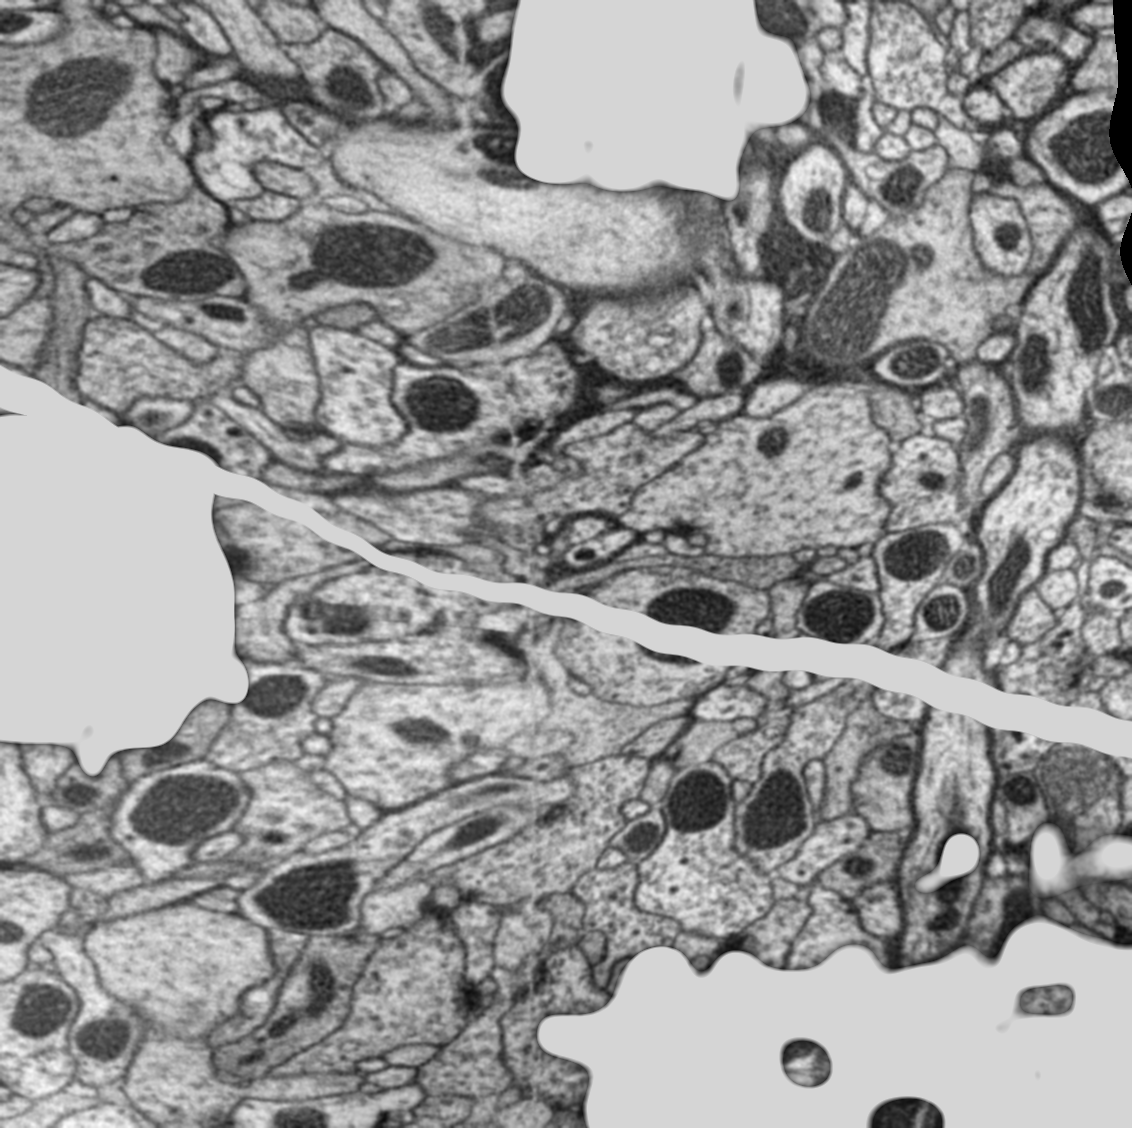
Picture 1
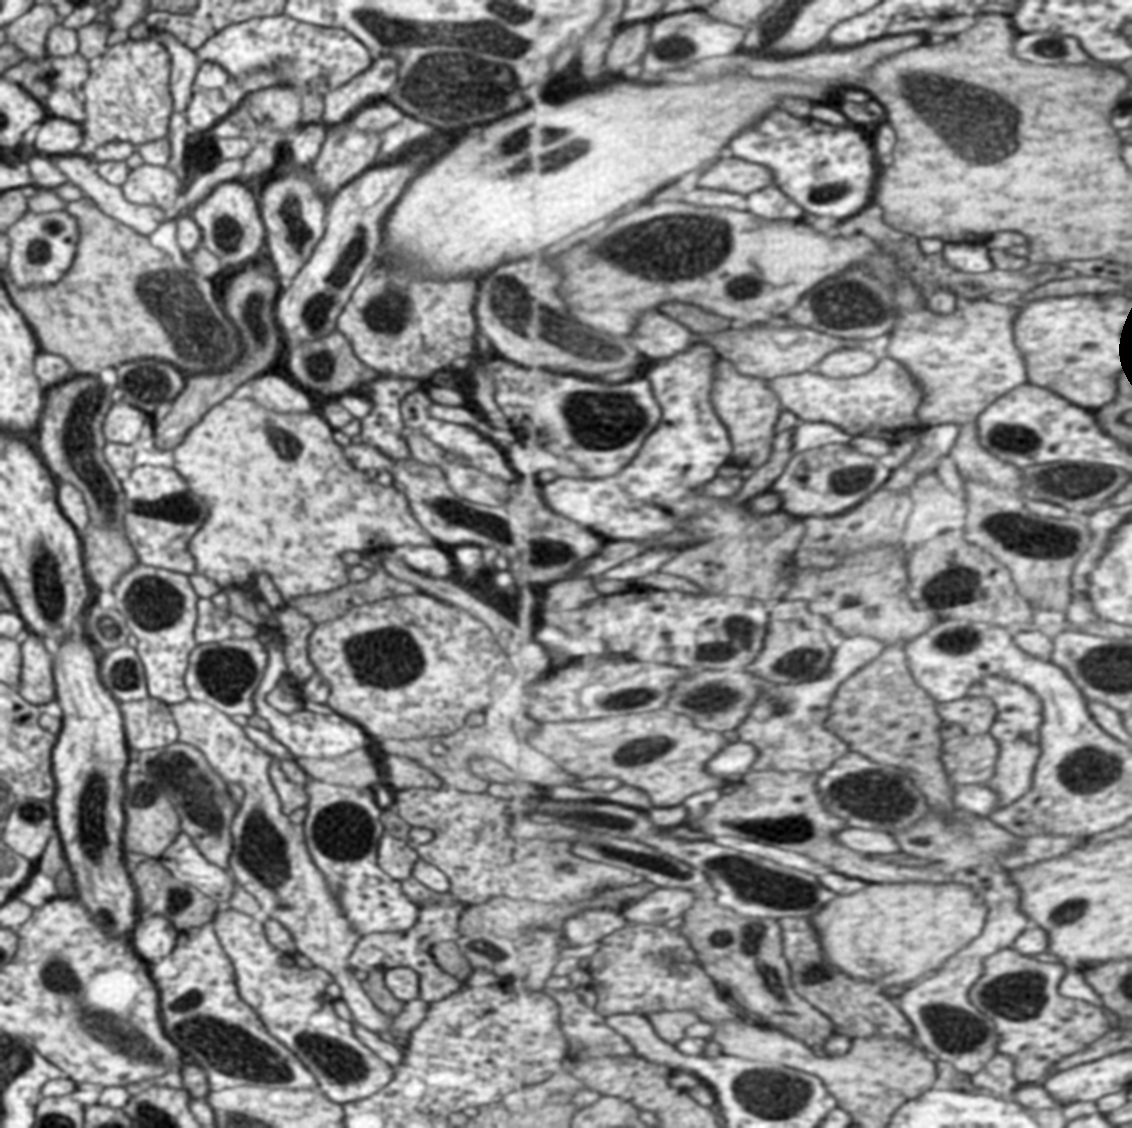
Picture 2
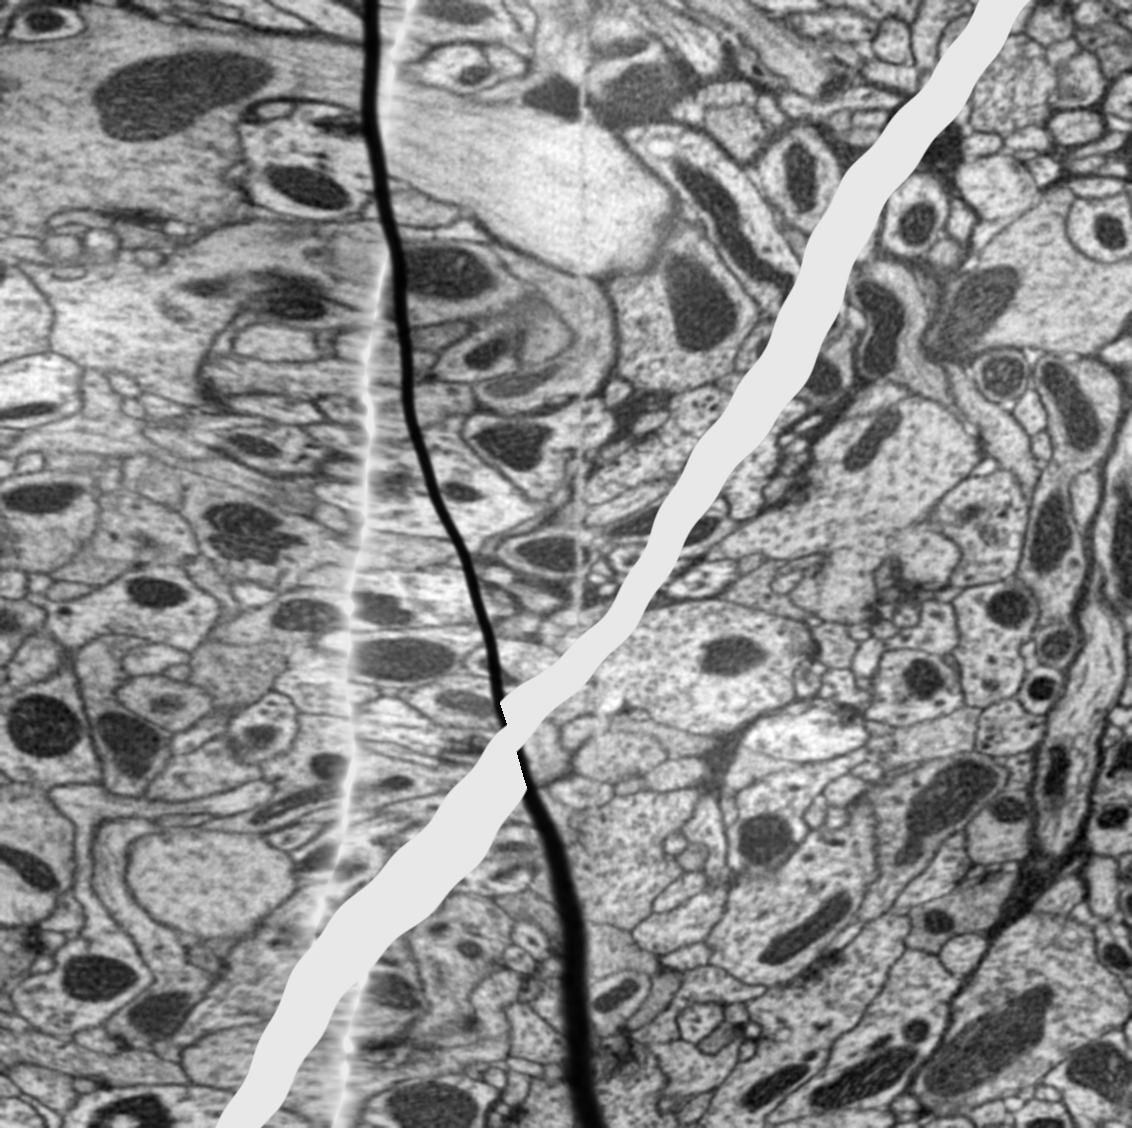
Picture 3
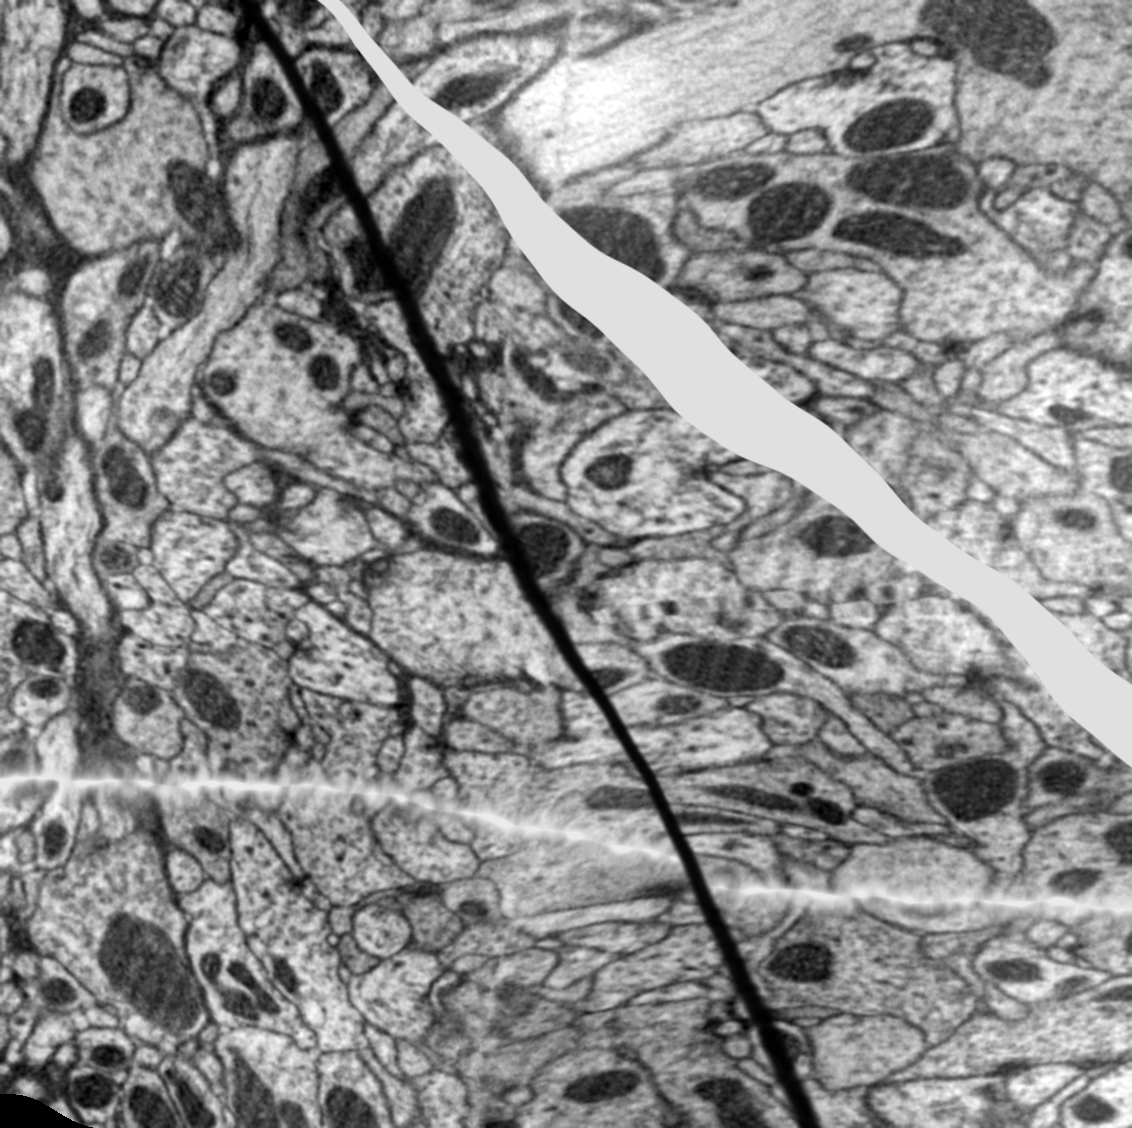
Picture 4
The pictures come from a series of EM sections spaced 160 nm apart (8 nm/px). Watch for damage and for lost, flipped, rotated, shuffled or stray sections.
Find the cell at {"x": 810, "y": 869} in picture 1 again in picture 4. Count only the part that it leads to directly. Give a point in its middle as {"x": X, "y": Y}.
{"x": 192, "y": 764}

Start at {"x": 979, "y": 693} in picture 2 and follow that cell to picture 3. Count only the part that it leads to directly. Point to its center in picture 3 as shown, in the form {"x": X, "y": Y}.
{"x": 130, "y": 754}

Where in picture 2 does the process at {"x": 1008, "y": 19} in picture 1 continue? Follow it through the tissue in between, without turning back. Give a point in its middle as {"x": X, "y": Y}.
{"x": 28, "y": 33}

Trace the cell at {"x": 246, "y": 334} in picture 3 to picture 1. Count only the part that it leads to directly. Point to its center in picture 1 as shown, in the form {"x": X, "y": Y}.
{"x": 196, "y": 350}

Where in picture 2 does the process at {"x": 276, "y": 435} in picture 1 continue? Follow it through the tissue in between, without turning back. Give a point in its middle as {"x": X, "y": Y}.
{"x": 809, "y": 436}

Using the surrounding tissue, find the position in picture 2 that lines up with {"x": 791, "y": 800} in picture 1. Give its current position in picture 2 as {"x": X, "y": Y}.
{"x": 244, "y": 833}

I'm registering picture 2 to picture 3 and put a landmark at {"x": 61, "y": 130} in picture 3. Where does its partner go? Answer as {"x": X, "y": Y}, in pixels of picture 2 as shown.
{"x": 1041, "y": 153}

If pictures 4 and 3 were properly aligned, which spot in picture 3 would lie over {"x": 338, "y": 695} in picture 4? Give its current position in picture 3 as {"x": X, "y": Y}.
{"x": 799, "y": 758}

